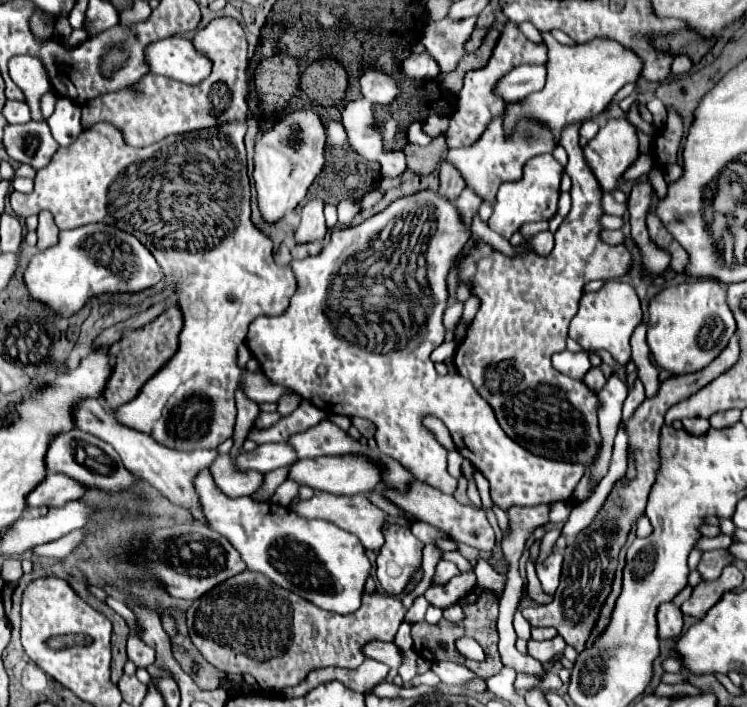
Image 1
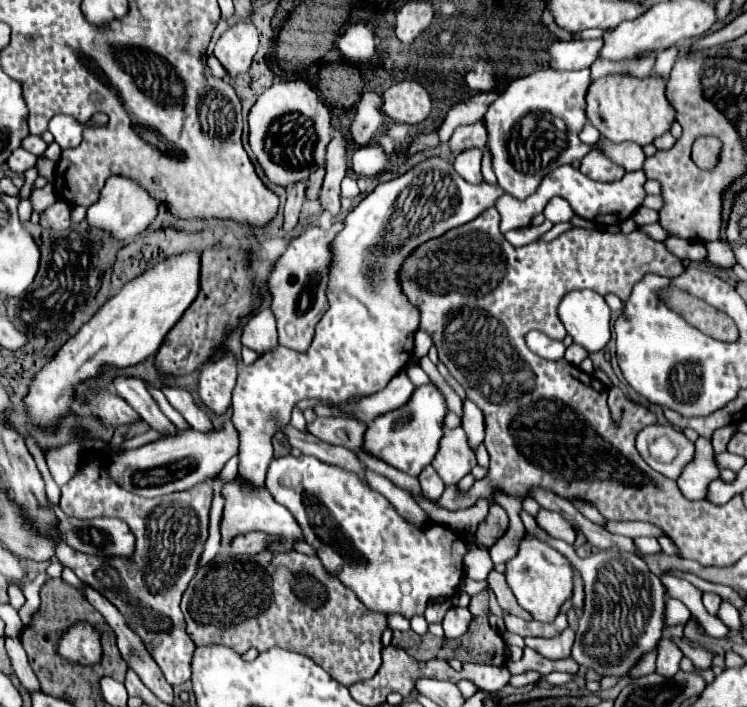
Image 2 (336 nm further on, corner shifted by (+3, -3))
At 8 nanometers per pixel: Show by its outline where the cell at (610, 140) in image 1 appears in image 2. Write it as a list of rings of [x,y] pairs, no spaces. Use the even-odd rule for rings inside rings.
[[[606,75],[596,79],[586,95],[586,117],[600,131],[600,135],[612,143],[632,141],[648,145],[656,137],[670,131],[676,121],[676,111],[666,99],[666,81],[656,75],[644,79],[632,75]]]

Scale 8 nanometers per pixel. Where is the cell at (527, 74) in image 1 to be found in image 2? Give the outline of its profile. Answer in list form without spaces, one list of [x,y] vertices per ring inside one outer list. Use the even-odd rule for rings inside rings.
[[[576,39],[576,41],[556,41],[550,53],[550,67],[558,67],[562,71],[586,69],[598,59],[598,51],[602,49],[602,39]]]

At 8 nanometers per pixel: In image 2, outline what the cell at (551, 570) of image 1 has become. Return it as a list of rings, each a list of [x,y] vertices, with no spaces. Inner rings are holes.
[[[536,537],[526,539],[526,543],[520,543],[516,557],[506,561],[504,575],[520,607],[526,609],[540,623],[552,623],[560,613],[564,601],[568,601],[574,593],[574,567],[570,565],[570,561]]]

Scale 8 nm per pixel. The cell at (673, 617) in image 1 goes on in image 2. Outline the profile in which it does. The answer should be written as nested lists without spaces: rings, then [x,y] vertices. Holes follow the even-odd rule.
[[[670,639],[660,641],[660,645],[658,645],[656,673],[662,675],[662,677],[666,677],[666,679],[672,679],[680,671],[680,659],[682,657],[684,657],[682,651]]]

